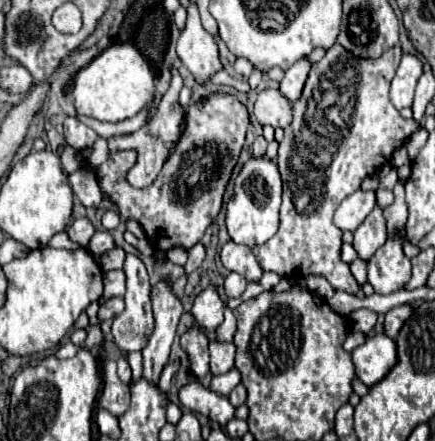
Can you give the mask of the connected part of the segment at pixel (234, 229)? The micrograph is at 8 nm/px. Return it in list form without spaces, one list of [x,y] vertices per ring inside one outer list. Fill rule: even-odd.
[[[249,159],[239,177],[235,179],[233,199],[227,203],[227,231],[231,239],[239,245],[263,245],[271,239],[279,227],[279,207],[281,207],[281,177],[277,165],[267,159]]]

